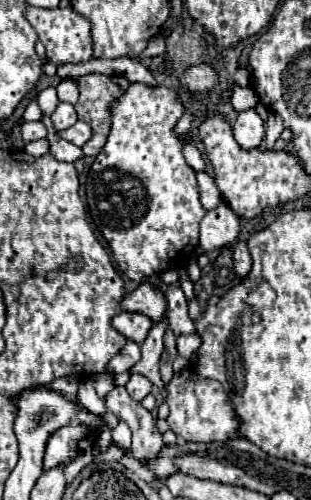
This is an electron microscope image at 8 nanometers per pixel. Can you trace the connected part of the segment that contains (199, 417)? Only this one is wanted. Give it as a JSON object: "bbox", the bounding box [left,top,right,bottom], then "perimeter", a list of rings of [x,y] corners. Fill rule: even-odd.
{"bbox":[166,368,238,442],"perimeter":[[[186,368],[180,376],[170,380],[166,402],[170,406],[170,416],[166,420],[170,430],[188,442],[226,442],[238,438],[238,422],[234,420],[234,412],[218,380],[202,378],[194,370]]]}

